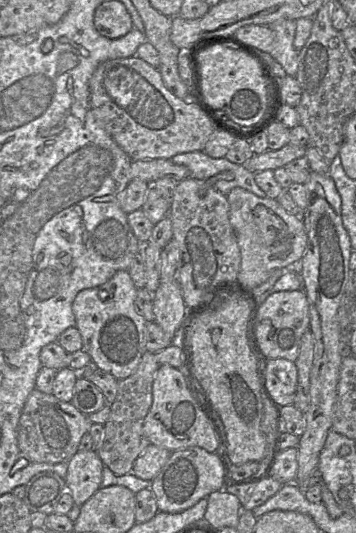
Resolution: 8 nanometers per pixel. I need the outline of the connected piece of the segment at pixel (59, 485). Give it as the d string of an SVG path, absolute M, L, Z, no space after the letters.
M53 471L34 475L25 485L23 501L30 512L54 513L56 504L66 491L63 478Z

